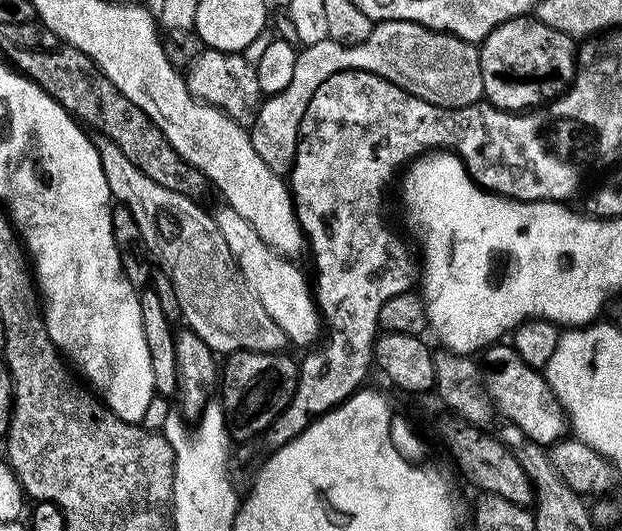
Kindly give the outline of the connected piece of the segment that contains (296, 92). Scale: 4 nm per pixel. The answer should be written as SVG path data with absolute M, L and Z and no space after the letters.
M381 20L372 27L369 38L356 44L338 44L322 40L300 47L293 62L293 78L289 86L280 92L272 92L259 105L259 112L249 125L253 150L261 154L261 162L269 170L280 174L291 171L299 140L301 118L309 98L329 74L341 70L365 70L401 86L425 102L433 102L438 108L464 108L484 99L479 65L478 47L470 40L462 40L447 32L434 32L408 20Z

